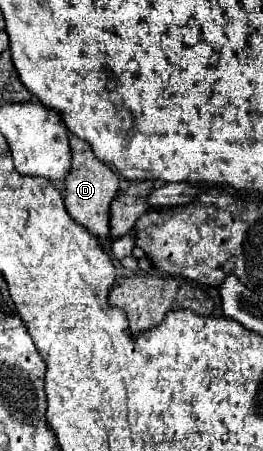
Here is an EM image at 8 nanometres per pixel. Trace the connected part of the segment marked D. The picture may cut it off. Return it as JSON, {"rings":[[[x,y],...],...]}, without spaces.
{"rings":[[[69,135],[69,147],[71,147],[71,169],[65,177],[65,199],[63,199],[65,209],[87,231],[97,235],[99,239],[105,239],[109,237],[109,203],[113,201],[119,189],[119,177],[93,155],[91,145],[87,141]]]}

